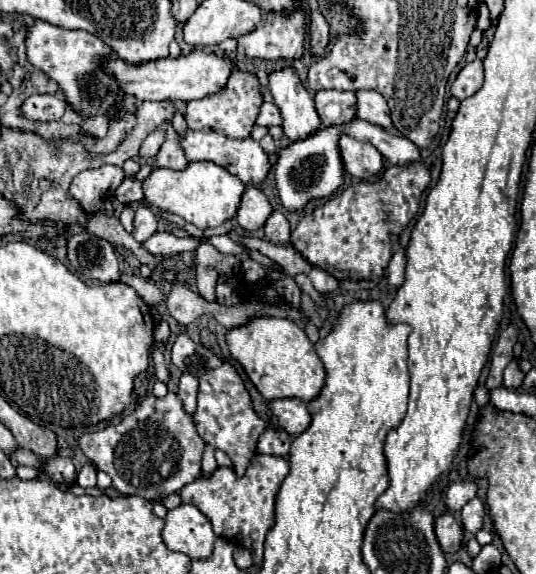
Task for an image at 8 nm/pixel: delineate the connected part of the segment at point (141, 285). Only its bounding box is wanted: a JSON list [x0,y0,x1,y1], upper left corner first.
[120,274,163,307]

